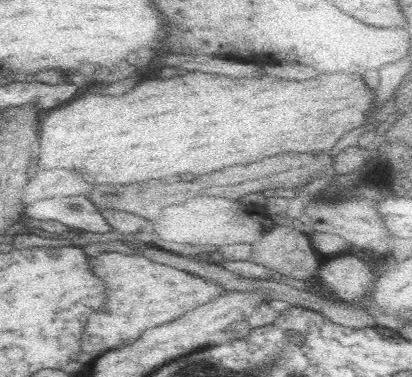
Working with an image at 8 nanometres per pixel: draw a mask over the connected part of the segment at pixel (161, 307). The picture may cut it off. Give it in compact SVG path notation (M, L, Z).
M100 253L90 259L90 267L104 281L110 299L102 307L106 315L90 315L84 327L80 339L80 347L84 353L106 351L126 339L138 339L146 329L174 321L187 311L204 306L227 292L222 289L222 285L204 281L168 265L154 263L142 255Z

